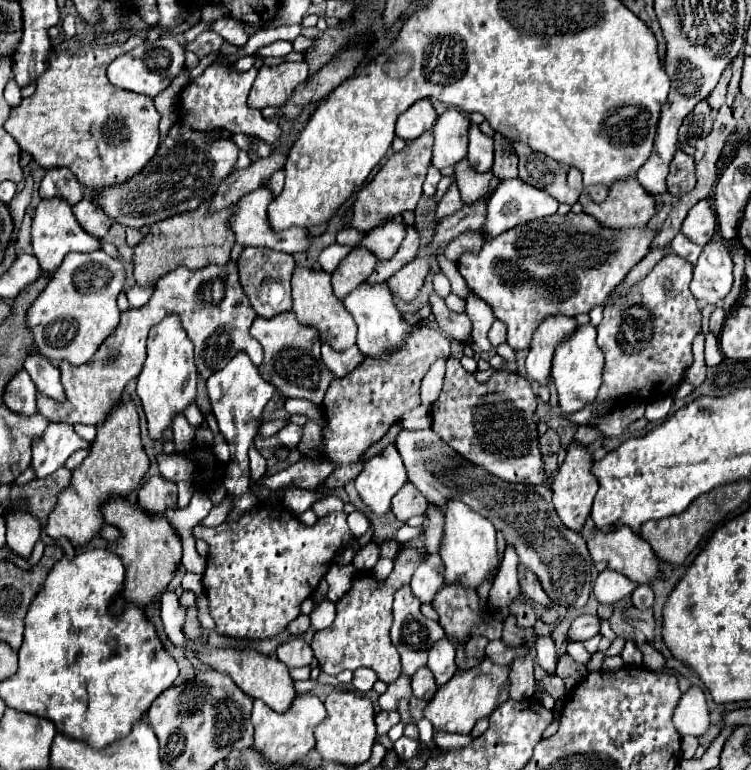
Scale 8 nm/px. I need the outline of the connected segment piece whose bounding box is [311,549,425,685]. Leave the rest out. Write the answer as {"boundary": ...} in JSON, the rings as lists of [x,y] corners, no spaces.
{"boundary":[[[407,549],[395,559],[395,569],[387,581],[379,583],[371,573],[359,573],[353,579],[353,587],[343,595],[343,599],[337,601],[337,617],[333,625],[329,629],[317,631],[311,641],[315,659],[327,675],[337,675],[345,669],[355,671],[359,667],[369,667],[387,685],[401,675],[401,659],[389,639],[393,591],[397,591],[401,585],[409,585],[413,567],[417,567],[421,559],[425,559],[425,555],[415,549]]]}

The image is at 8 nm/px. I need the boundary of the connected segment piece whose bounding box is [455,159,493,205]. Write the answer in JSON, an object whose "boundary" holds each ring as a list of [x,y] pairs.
{"boundary":[[[463,159],[455,165],[455,177],[457,177],[459,191],[461,191],[461,201],[469,205],[479,195],[487,193],[487,187],[489,187],[489,181],[491,181],[493,173],[477,173],[469,167],[469,161]]]}

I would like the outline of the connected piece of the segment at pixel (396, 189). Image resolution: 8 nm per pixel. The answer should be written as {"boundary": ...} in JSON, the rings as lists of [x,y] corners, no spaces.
{"boundary":[[[427,131],[419,139],[409,141],[403,151],[389,157],[387,163],[375,175],[375,179],[369,181],[357,193],[357,197],[353,201],[353,215],[351,215],[349,227],[369,233],[369,231],[381,227],[381,223],[387,219],[403,215],[405,211],[415,211],[417,201],[421,199],[421,185],[425,181],[427,167],[431,165],[431,157],[433,157],[431,149],[433,149],[433,131]]]}

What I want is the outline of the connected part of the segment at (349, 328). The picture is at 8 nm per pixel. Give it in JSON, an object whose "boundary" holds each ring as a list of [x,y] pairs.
{"boundary":[[[295,265],[293,277],[291,277],[291,287],[293,287],[293,311],[297,313],[299,321],[311,323],[319,331],[319,335],[325,341],[329,341],[329,345],[335,351],[345,351],[345,349],[349,349],[349,347],[355,345],[357,325],[353,321],[353,315],[343,307],[341,299],[337,299],[333,295],[329,273],[325,273],[321,269],[317,271],[313,267]]]}

